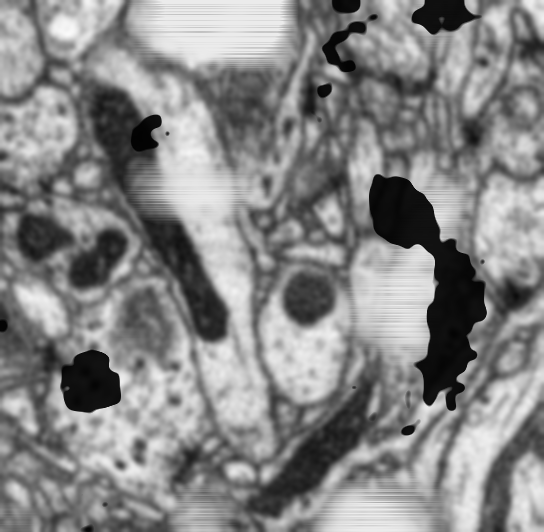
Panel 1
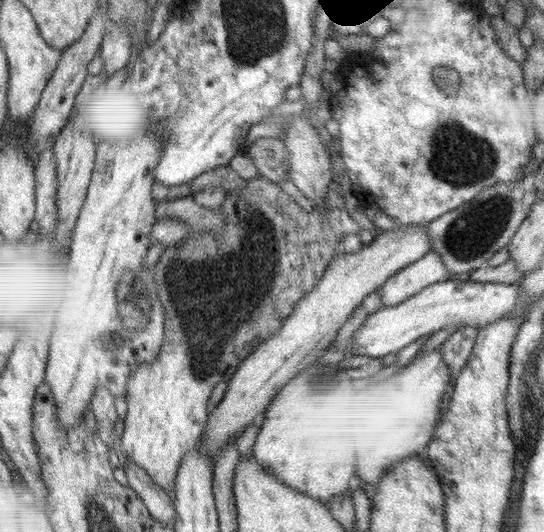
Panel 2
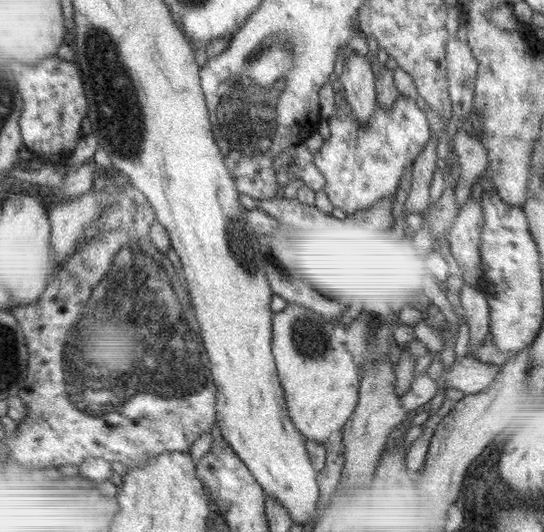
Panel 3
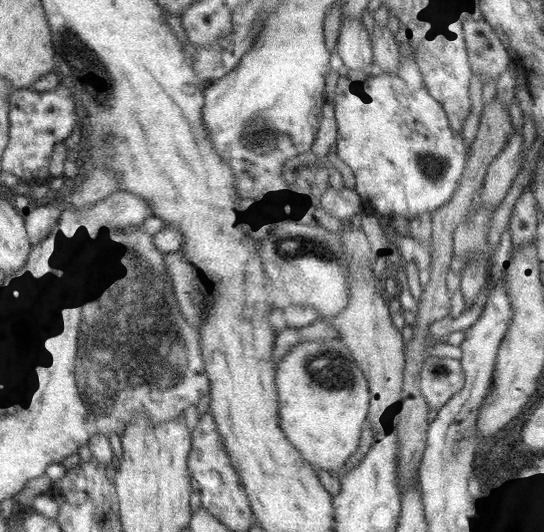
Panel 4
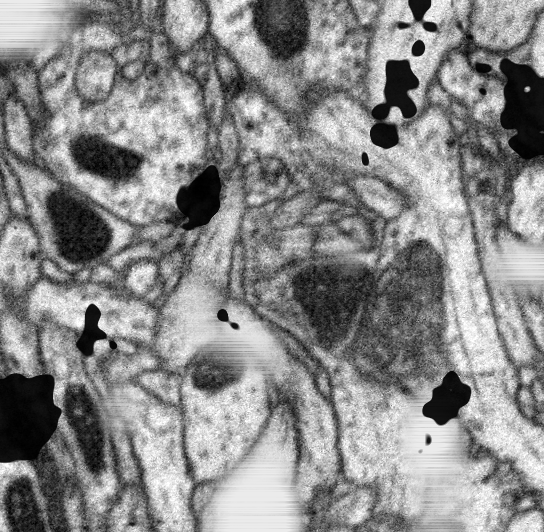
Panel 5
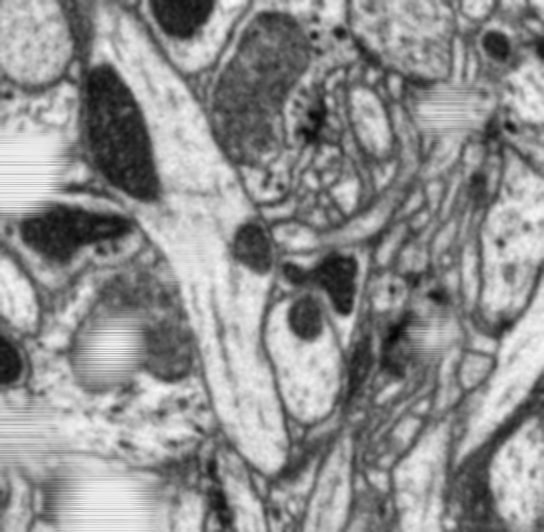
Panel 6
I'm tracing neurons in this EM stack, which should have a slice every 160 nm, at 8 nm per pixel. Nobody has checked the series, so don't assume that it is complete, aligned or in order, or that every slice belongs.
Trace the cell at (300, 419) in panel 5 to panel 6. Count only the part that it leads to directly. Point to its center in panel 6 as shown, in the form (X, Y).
(234, 496)

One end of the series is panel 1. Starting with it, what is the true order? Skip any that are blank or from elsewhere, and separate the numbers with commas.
1, 6, 3, 4, 5, 2

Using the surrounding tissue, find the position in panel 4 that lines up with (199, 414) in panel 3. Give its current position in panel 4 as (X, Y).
(184, 411)

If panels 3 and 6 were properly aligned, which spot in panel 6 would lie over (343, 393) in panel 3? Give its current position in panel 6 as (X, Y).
(333, 393)

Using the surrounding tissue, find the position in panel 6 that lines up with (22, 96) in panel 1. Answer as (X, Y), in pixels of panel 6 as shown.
(39, 101)

